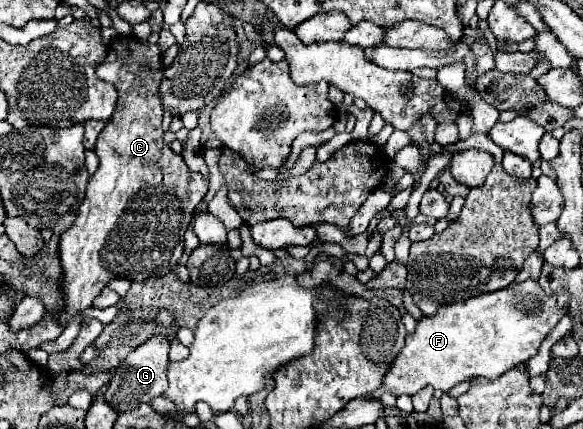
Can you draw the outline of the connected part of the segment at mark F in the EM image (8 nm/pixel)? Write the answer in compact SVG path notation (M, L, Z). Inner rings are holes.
M532 278L522 284L512 282L500 292L446 304L436 316L418 320L416 330L406 336L396 362L390 364L382 386L366 398L380 400L384 392L394 396L414 396L424 386L448 392L452 386L470 378L502 376L518 364L528 362L564 314L566 308L558 308L556 298L546 296L538 280Z

